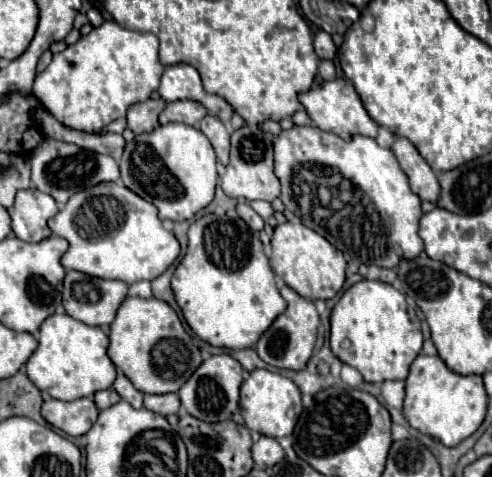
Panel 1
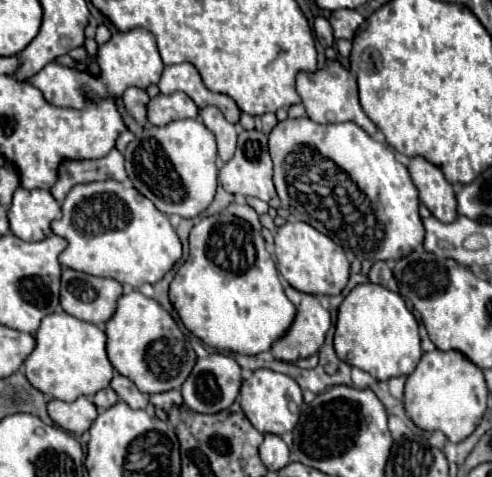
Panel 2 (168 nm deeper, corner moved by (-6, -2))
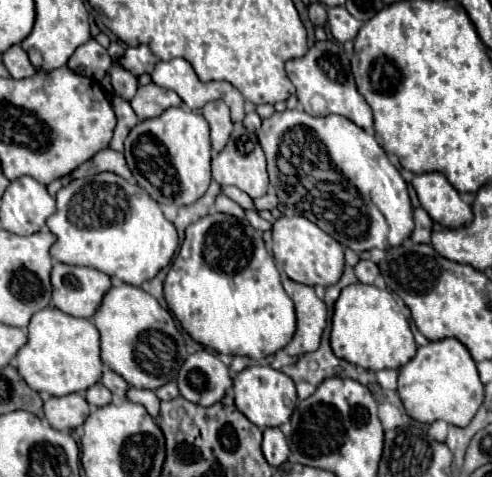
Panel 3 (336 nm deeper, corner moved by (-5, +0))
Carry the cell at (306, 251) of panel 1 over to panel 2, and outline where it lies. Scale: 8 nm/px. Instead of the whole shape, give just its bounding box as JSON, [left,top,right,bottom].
[274,222,350,296]

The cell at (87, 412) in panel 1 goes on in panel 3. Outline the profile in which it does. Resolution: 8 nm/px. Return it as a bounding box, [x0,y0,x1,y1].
[45,394,89,430]

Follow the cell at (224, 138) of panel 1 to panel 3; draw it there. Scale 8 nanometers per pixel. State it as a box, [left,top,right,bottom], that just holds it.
[201,100,233,152]

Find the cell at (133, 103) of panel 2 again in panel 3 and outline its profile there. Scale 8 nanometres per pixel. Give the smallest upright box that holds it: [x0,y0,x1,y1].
[111,66,139,102]

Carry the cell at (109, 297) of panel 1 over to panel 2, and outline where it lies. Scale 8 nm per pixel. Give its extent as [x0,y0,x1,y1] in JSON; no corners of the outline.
[60,268,122,324]

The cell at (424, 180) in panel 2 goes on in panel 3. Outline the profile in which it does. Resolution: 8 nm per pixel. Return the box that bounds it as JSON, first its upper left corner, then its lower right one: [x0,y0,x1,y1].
[411,172,473,228]

